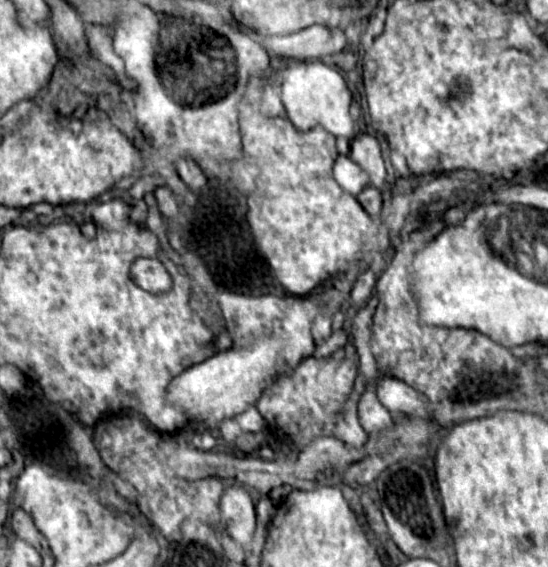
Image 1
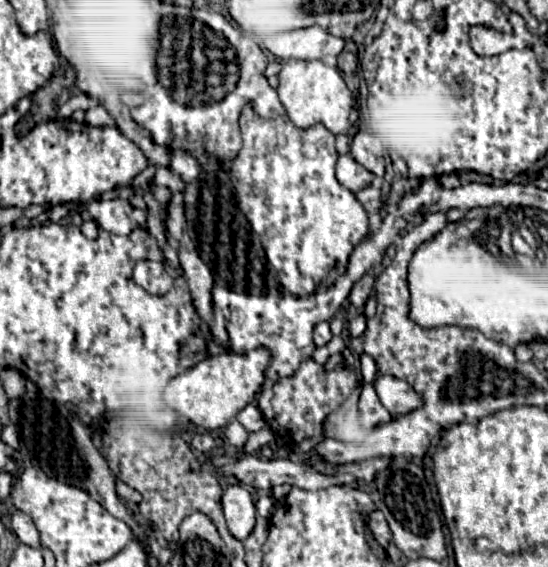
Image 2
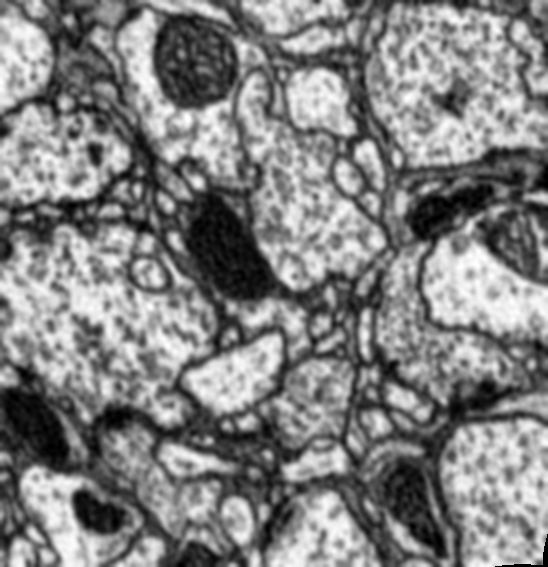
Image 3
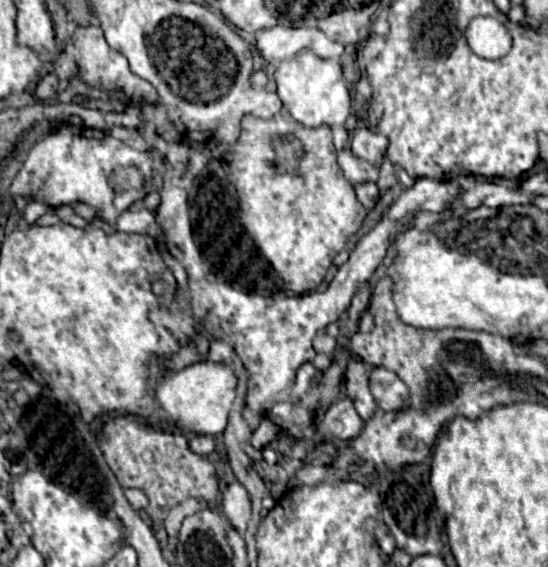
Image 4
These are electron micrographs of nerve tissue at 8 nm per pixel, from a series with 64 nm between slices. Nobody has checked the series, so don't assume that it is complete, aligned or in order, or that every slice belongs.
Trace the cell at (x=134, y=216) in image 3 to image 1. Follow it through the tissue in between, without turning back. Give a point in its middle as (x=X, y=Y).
(x=139, y=210)

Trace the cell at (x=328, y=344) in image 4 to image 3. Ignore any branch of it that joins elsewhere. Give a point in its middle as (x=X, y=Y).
(x=322, y=324)

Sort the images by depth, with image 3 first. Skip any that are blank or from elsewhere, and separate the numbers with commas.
3, 1, 2, 4

